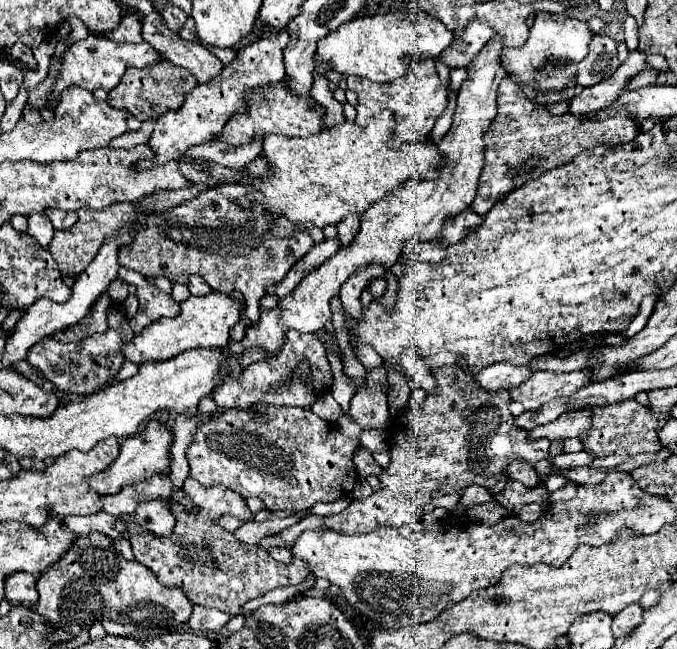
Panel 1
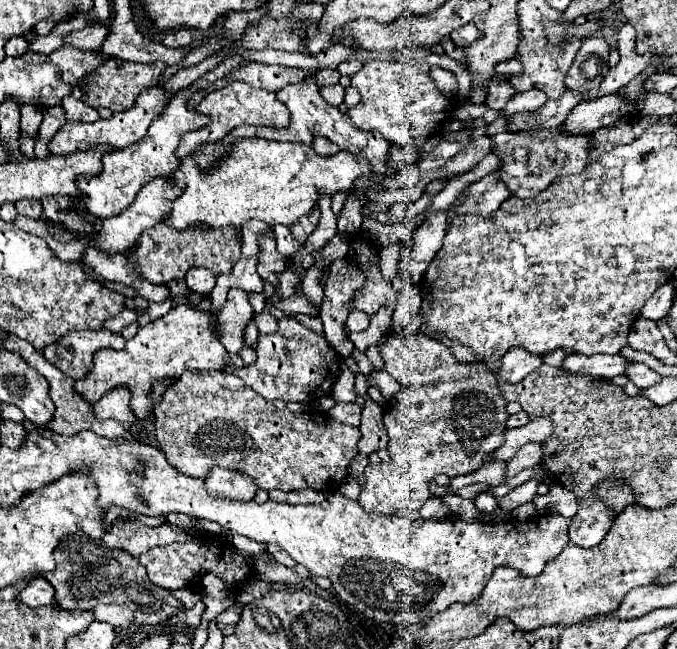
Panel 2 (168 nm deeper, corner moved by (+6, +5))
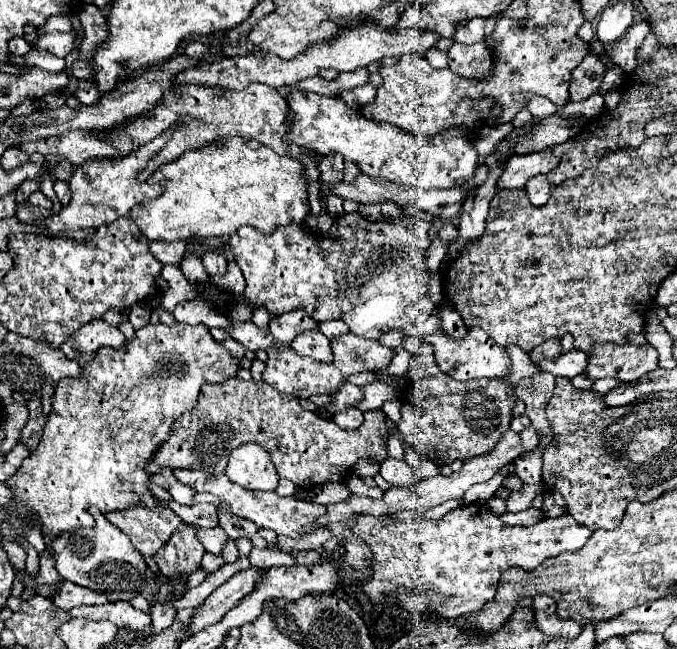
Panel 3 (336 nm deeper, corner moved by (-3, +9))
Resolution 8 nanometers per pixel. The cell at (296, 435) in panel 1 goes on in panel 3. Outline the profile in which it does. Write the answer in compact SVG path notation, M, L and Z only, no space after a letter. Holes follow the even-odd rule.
M229 378L221 384L205 384L205 388L201 388L197 408L193 408L191 412L185 412L185 416L181 416L179 420L173 422L169 438L165 442L161 442L161 446L157 448L157 452L145 466L145 472L149 476L153 476L153 474L161 472L163 468L169 468L169 470L201 468L203 472L209 472L209 474L221 474L221 472L225 472L227 458L233 448L237 448L245 442L257 442L271 454L277 474L281 478L295 482L301 488L321 486L329 480L345 484L351 478L351 472L353 472L353 466L357 464L357 460L365 458L365 460L381 464L387 458L387 438L389 438L389 428L385 424L383 410L365 412L365 422L355 430L341 430L331 418L303 410L295 396L277 392L273 386L269 386L265 382Z

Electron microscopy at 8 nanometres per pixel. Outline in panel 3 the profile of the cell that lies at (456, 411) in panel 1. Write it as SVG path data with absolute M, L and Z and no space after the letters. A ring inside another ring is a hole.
M405 336L403 346L413 352L413 360L407 372L413 390L403 402L403 418L397 424L403 440L437 466L451 464L453 460L465 462L491 452L503 432L509 430L509 422L513 418L511 404L517 402L513 388L503 380L493 378L457 382L439 370L429 342L415 336Z

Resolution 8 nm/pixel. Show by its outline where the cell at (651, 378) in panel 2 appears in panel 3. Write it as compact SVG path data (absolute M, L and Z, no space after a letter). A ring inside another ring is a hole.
M593 344L593 352L589 354L589 368L585 368L583 374L593 382L599 378L633 382L659 368L657 362L657 350L649 344Z

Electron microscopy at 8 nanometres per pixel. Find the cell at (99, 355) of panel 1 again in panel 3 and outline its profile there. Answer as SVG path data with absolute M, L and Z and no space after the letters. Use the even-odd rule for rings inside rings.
M93 320L81 326L69 340L65 340L65 344L61 344L61 350L67 358L85 366L93 358L93 352L97 352L97 348L121 348L123 344L125 336L119 332L119 328L107 324L105 320Z

